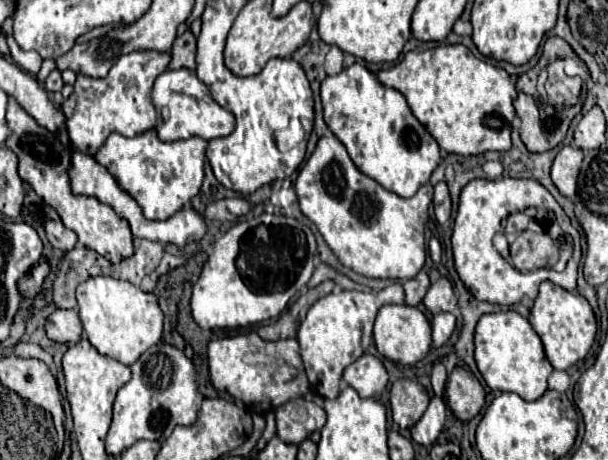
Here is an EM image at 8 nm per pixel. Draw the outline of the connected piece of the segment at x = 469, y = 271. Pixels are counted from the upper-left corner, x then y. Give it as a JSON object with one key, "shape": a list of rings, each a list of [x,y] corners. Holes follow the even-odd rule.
{"shape":[[[504,176],[500,180],[488,180],[488,178],[476,178],[470,180],[460,194],[460,204],[458,204],[458,214],[454,220],[454,234],[452,234],[452,250],[454,250],[454,262],[456,270],[466,284],[466,288],[484,302],[494,302],[502,306],[512,306],[520,302],[524,296],[536,298],[538,296],[538,286],[544,280],[550,280],[558,286],[562,286],[568,292],[576,290],[576,276],[578,276],[578,264],[580,264],[580,234],[578,230],[570,224],[570,218],[564,214],[560,204],[554,200],[554,196],[538,182],[530,178],[510,178]],[[526,208],[538,208],[554,214],[556,222],[562,226],[564,234],[572,240],[574,244],[574,254],[568,260],[566,270],[556,272],[552,268],[538,268],[532,272],[520,272],[512,268],[494,248],[492,248],[492,238],[496,232],[502,230],[502,220],[506,220],[512,212],[522,212]]]}

